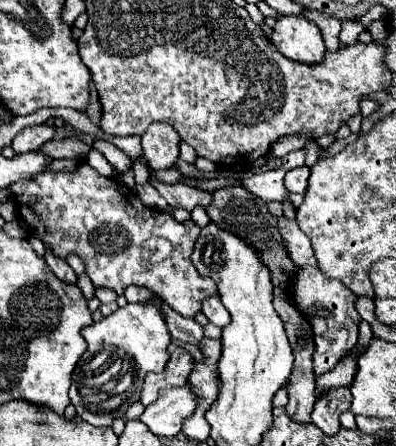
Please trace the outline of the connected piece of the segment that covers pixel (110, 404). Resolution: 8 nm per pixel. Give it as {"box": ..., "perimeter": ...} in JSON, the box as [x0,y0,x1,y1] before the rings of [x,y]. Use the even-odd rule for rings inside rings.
{"box":[70,303,170,427],"perimeter":[[[128,303],[102,321],[84,327],[82,337],[88,349],[72,373],[70,403],[86,423],[110,427],[114,419],[124,417],[132,403],[140,401],[144,375],[148,371],[164,371],[170,333],[166,331],[166,323],[162,323],[162,313],[156,303],[146,303],[146,307]]]}

